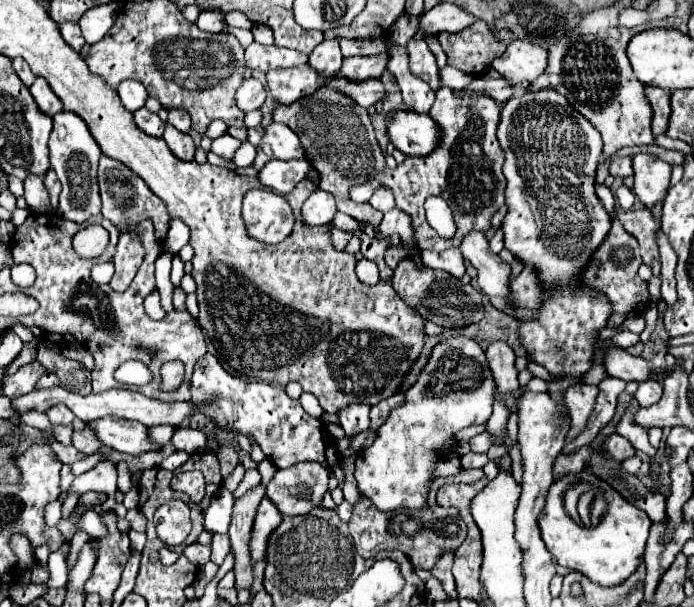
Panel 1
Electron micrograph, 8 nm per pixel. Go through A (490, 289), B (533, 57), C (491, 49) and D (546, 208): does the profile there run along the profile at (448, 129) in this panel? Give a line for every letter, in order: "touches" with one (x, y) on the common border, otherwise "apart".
A: touches (468, 230)
B: apart
C: apart
D: touches (503, 153)

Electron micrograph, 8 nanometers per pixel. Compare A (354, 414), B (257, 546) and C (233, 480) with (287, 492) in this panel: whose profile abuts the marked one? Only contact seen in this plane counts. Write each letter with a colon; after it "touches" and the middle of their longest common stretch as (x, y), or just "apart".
A: apart
B: touches (273, 504)
C: apart

